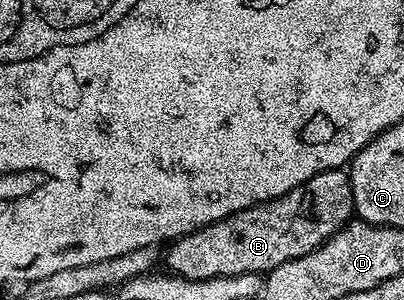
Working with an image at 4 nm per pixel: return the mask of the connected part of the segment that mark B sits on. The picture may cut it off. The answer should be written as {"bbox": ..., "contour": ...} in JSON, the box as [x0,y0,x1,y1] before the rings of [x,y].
{"bbox":[166,168,356,280],"contour":[[[331,168],[322,174],[314,174],[314,178],[302,182],[302,186],[294,186],[294,190],[278,198],[267,200],[264,204],[255,204],[246,210],[238,210],[218,222],[171,241],[167,245],[168,252],[166,248],[167,271],[173,276],[181,276],[187,280],[205,280],[255,272],[267,274],[282,266],[282,262],[302,258],[322,246],[339,228],[343,228],[353,219],[355,211],[356,199],[347,171],[344,168]]]}

